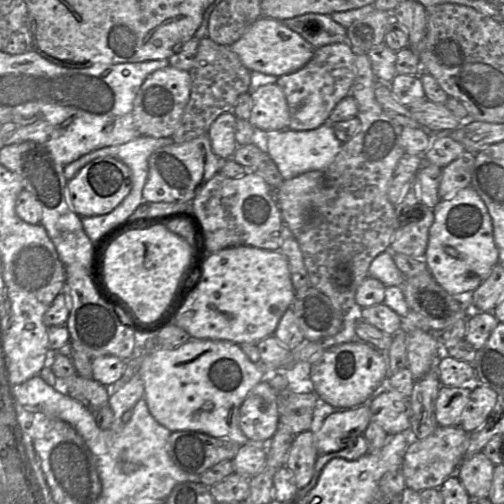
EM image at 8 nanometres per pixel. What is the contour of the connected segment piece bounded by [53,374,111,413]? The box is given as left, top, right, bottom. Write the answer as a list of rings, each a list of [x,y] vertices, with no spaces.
[[[78,374],[65,379],[57,377],[57,383],[53,387],[78,400],[93,413],[109,405],[110,388],[92,378]]]

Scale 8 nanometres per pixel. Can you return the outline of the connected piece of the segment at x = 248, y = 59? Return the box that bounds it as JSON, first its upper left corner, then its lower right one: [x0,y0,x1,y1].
[230,16,315,77]

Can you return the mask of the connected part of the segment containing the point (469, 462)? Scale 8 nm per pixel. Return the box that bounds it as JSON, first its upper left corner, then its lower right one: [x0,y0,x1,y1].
[456,452,495,498]

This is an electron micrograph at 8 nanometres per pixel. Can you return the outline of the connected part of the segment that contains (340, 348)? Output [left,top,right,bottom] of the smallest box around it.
[310,341,387,408]

